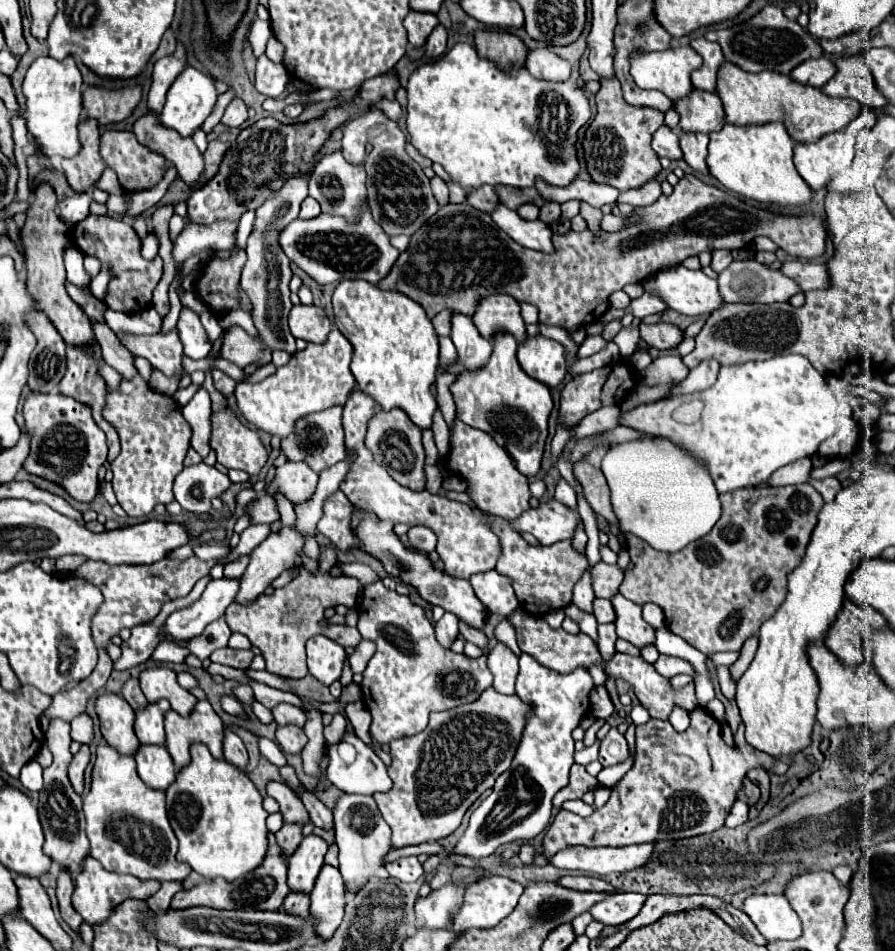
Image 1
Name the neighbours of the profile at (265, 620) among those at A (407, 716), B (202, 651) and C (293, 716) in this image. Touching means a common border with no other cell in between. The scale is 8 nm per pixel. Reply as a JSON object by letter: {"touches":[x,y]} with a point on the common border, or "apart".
{"A":{"touches":[361,596]},"B":{"touches":[227,625]},"C":"apart"}

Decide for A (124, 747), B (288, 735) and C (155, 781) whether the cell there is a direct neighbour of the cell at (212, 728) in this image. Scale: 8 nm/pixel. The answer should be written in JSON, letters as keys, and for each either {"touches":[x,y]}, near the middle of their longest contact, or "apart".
{"A":"apart","B":"apart","C":{"touches":[171,757]}}

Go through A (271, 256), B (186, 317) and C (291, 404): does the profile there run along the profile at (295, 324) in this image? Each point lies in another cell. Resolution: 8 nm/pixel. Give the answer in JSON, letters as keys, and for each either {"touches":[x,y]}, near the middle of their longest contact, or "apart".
{"A":{"touches":[288,324]},"B":"apart","C":{"touches":[324,340]}}

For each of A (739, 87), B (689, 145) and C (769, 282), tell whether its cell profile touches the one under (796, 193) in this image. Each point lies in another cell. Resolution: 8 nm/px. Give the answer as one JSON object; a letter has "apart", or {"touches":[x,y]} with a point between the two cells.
{"A":{"touches":[765,123]},"B":{"touches":[707,154]},"C":"apart"}

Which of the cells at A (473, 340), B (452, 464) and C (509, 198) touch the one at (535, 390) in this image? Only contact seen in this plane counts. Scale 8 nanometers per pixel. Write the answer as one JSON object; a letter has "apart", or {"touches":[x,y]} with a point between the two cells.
{"A":{"touches":[486,362]},"B":{"touches":[497,442]},"C":"apart"}

